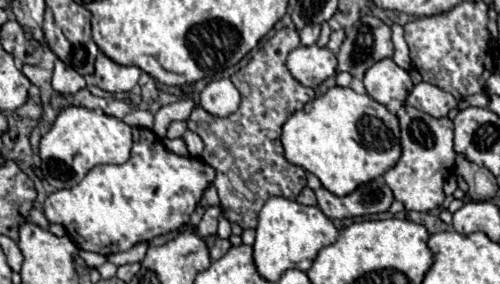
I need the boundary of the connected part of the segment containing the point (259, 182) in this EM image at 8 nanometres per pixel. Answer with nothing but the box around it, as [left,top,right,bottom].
[186,28,316,228]

